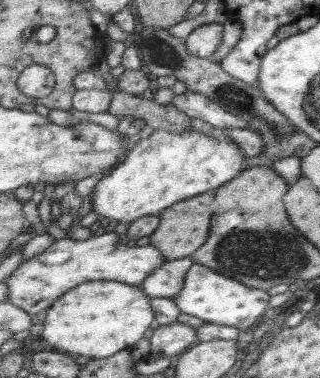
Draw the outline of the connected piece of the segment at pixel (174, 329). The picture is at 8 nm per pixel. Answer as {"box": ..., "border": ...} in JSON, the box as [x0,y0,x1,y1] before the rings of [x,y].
{"box":[148,323,197,360],"border":[[[182,323],[157,326],[149,338],[151,349],[148,360],[157,356],[175,358],[197,343],[197,330]]]}

